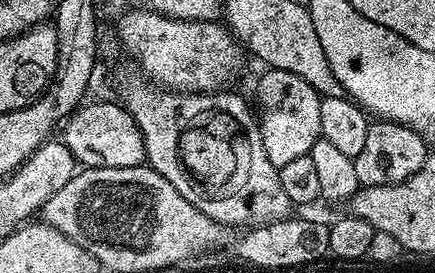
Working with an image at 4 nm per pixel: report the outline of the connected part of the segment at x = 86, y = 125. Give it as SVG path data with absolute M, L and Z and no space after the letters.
M119 101L92 102L81 105L63 123L62 141L81 167L134 168L145 165L144 141L138 124Z

